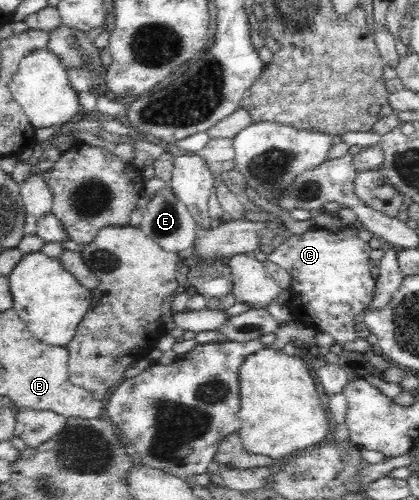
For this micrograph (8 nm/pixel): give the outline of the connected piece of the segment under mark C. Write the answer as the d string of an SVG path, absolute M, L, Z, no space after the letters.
M361 227L343 228L341 232L313 228L301 235L291 235L267 254L271 262L285 268L291 276L289 291L293 304L299 308L304 326L331 334L337 350L355 354L367 353L373 345L355 331L353 318L366 312L375 290L375 278L369 269L371 246L359 238Z

